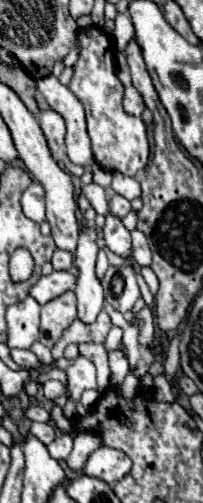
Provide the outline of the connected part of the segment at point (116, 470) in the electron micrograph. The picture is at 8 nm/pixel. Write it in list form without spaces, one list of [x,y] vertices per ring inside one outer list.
[[[102,446],[88,456],[86,466],[84,466],[84,474],[98,478],[98,480],[104,480],[112,486],[120,478],[124,478],[124,474],[128,474],[130,468],[132,468],[132,460],[124,452]]]

